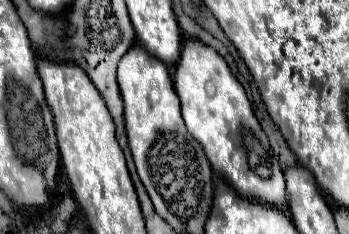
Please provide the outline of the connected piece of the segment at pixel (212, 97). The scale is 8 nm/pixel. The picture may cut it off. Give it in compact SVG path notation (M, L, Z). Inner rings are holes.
M187 39L173 75L173 85L181 101L187 131L201 143L213 171L223 175L241 197L257 197L281 207L287 201L283 171L243 87L229 71L225 59L209 45Z

